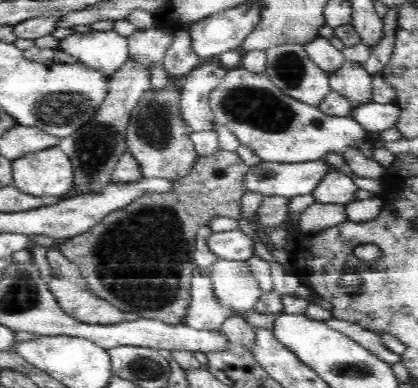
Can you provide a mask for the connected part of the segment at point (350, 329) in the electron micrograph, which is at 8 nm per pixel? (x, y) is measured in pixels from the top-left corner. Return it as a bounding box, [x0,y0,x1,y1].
[324,317,400,364]

